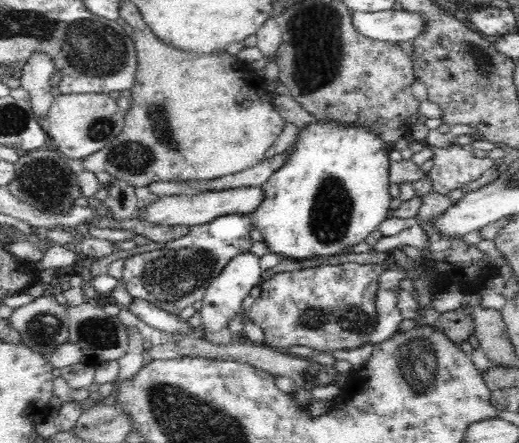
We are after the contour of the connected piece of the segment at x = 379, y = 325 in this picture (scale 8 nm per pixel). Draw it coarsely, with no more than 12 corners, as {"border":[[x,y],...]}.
{"border":[[394,290],[376,294],[376,323],[365,343],[392,337],[403,323]]}

